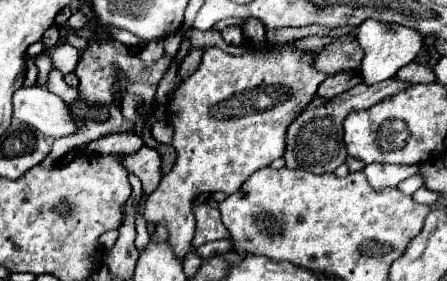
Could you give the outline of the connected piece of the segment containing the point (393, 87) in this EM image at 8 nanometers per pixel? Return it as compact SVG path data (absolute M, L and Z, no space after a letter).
M386 80L382 84L374 84L370 88L366 88L364 84L354 86L352 90L332 98L326 106L320 108L306 108L306 112L302 112L302 116L298 116L298 120L294 120L294 124L288 130L288 148L284 154L286 166L288 168L300 168L300 170L308 170L314 174L324 174L324 172L334 172L348 156L346 152L346 144L344 144L344 136L342 136L342 122L350 112L356 110L366 110L378 102L382 102L384 98L396 96L402 90L408 90L412 84L410 82L402 82L402 80Z

